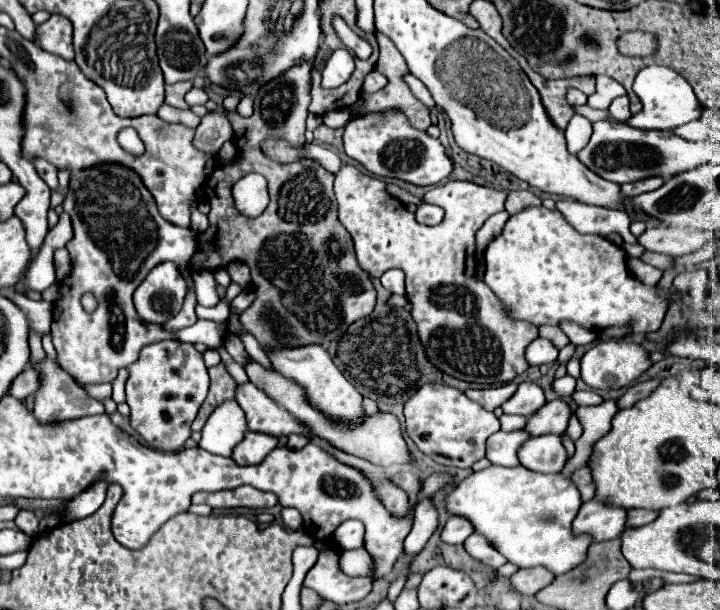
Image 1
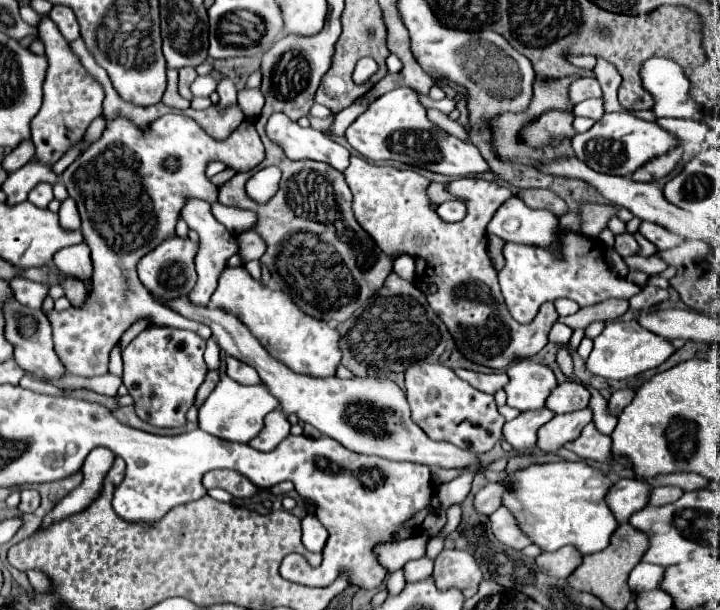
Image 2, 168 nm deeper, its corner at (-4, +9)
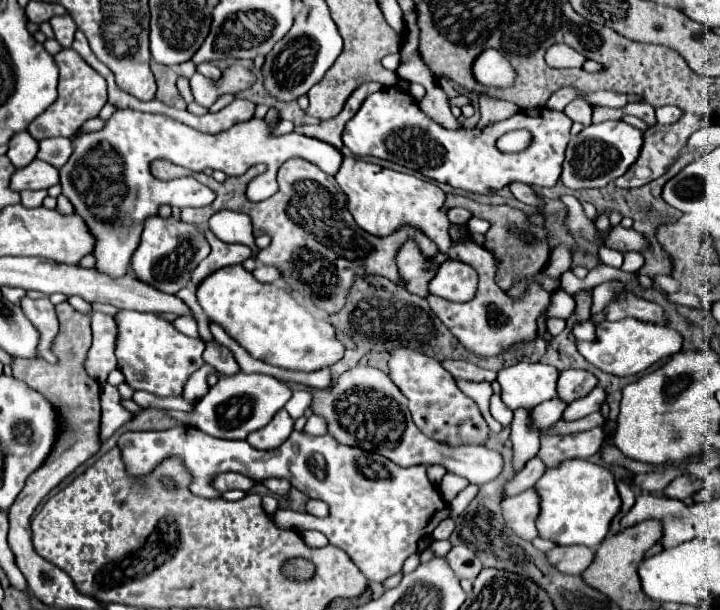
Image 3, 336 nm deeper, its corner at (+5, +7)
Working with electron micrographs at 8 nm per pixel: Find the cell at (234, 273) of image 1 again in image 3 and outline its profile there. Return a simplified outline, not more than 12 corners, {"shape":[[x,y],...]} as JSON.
{"shape":[[260,265],[254,277],[262,283],[278,283],[282,273],[276,267]]}

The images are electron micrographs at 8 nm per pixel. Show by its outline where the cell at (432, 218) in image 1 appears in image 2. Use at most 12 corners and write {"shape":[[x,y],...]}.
{"shape":[[445,201],[435,211],[445,221],[465,217],[461,201]]}

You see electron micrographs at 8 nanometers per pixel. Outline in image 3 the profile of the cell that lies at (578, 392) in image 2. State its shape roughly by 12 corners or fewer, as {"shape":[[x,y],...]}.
{"shape":[[582,369],[560,373],[558,397],[586,397],[598,379]]}

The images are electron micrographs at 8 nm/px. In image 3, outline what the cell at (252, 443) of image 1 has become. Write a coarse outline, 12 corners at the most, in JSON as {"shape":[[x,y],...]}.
{"shape":[[280,409],[266,427],[246,441],[258,449],[276,449],[292,431],[294,419]]}

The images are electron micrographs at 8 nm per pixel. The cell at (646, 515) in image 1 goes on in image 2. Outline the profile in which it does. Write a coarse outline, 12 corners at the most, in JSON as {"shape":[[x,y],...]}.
{"shape":[[653,487],[651,507],[663,507],[683,495],[679,487]]}

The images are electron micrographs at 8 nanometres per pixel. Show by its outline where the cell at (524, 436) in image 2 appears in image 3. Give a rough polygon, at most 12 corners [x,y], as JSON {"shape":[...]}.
{"shape":[[554,397],[532,409],[532,427],[548,429],[568,403]]}

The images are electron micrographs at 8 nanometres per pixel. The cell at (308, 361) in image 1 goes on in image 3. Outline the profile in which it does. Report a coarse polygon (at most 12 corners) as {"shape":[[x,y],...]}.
{"shape":[[242,265],[196,299],[254,359],[316,371],[344,357],[326,319]]}

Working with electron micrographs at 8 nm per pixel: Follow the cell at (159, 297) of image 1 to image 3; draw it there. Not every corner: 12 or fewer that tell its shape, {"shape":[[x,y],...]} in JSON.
{"shape":[[148,217],[130,263],[140,281],[180,291],[210,253],[202,227]]}

